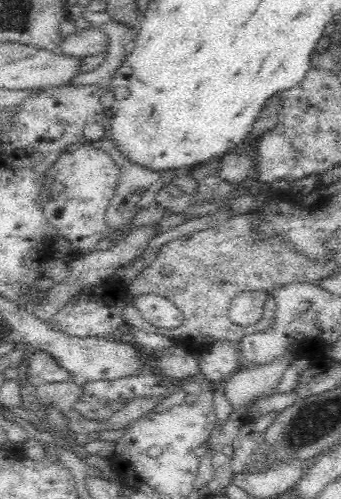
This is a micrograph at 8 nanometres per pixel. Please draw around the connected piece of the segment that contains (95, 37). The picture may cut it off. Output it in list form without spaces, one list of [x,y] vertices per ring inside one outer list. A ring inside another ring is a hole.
[[[90,27],[66,36],[60,44],[58,52],[70,57],[94,57],[106,53],[108,45],[108,36],[102,34],[98,28]]]

